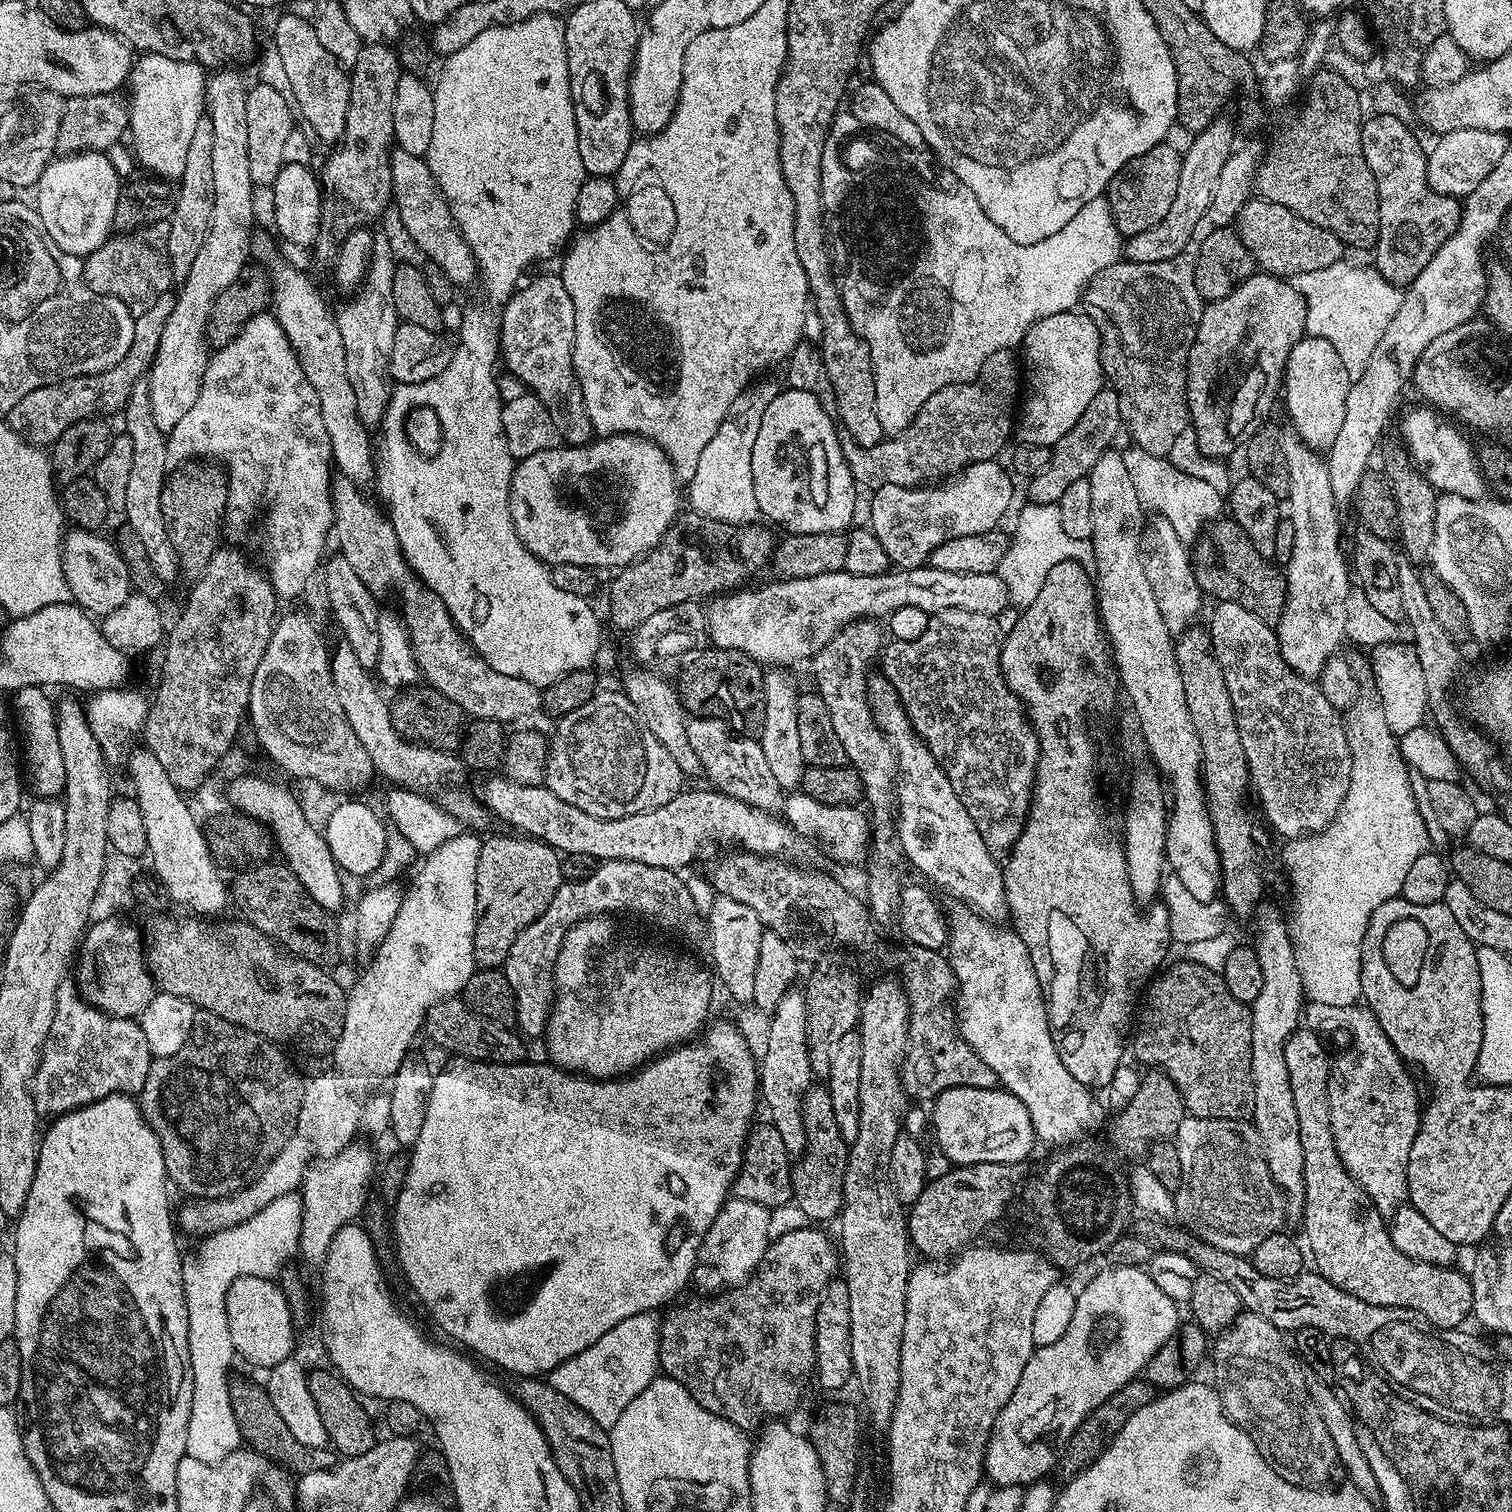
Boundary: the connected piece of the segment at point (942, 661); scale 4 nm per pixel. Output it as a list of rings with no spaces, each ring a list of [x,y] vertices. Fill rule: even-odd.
[[[957,608],[942,610],[929,619],[928,628],[921,636],[900,642],[900,650],[896,650],[900,652],[900,656],[904,656],[902,658],[904,670],[918,674],[918,678],[926,678],[926,682],[930,678],[932,696],[938,702],[938,712],[952,712],[952,718],[970,718],[970,720],[962,720],[962,722],[970,722],[970,724],[962,724],[962,726],[968,726],[968,732],[966,728],[962,732],[952,732],[952,736],[948,736],[948,744],[944,744],[944,748],[932,749],[931,753],[942,766],[959,800],[966,806],[967,813],[978,827],[983,841],[994,852],[1009,851],[1017,838],[1021,836],[1021,831],[1028,820],[1032,786],[1036,782],[1036,767],[1040,757],[1036,731],[1032,728],[1032,722],[1028,718],[1020,697],[1015,696],[1010,690],[1000,665],[1002,643],[1000,622],[995,616],[976,614],[974,610],[958,610]],[[956,752],[964,756],[960,764],[952,764],[952,756],[956,756]],[[960,768],[968,768],[968,772],[974,770],[976,784],[972,784],[972,780],[968,780],[968,772],[960,772]],[[984,786],[998,786],[996,790],[1000,792],[994,792],[994,790],[984,792]],[[996,831],[1008,837],[1005,840],[996,840]]]

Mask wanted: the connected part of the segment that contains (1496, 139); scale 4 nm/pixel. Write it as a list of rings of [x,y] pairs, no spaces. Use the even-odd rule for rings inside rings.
[[[1454,130],[1443,133],[1440,140],[1427,153],[1428,184],[1442,196],[1463,198],[1476,189],[1478,182],[1502,162],[1502,154],[1510,147],[1510,140],[1503,132],[1488,130]]]

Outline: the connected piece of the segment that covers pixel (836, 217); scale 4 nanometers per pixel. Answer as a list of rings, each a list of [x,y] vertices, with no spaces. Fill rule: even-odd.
[[[891,138],[883,140],[882,146],[876,154],[876,160],[872,164],[868,164],[866,168],[844,168],[840,164],[840,158],[836,155],[836,168],[844,171],[844,176],[840,179],[838,186],[830,186],[828,167],[825,164],[822,166],[822,200],[825,213],[830,217],[830,236],[833,241],[844,240],[845,246],[848,247],[848,265],[845,266],[844,276],[842,272],[842,279],[839,281],[840,301],[843,304],[846,303],[848,296],[860,296],[860,300],[864,300],[864,296],[868,296],[868,292],[864,292],[864,288],[868,288],[868,276],[908,276],[908,284],[916,284],[916,300],[908,300],[908,308],[900,308],[900,316],[884,316],[884,324],[892,324],[892,332],[884,332],[884,340],[876,340],[876,348],[868,348],[872,359],[872,373],[874,374],[872,395],[876,402],[878,422],[886,434],[905,432],[910,426],[910,422],[914,422],[921,406],[935,392],[942,391],[947,384],[967,384],[975,381],[979,377],[986,358],[990,358],[990,354],[1015,349],[1015,344],[1017,347],[1023,341],[1024,336],[1030,330],[1030,326],[1034,326],[1037,320],[1050,318],[1050,314],[1073,311],[1081,303],[1088,283],[1099,272],[1117,263],[1122,256],[1122,237],[1116,228],[1116,218],[1112,215],[1112,207],[1108,205],[1104,196],[1086,202],[1086,206],[1082,206],[1082,210],[1078,210],[1078,214],[1074,214],[1074,218],[1070,218],[1070,222],[1066,222],[1066,226],[1062,226],[1062,230],[1058,230],[1056,234],[1050,234],[1050,238],[1042,238],[1040,242],[1033,244],[1019,244],[1014,238],[1010,238],[1010,234],[1006,234],[1006,230],[994,226],[990,222],[990,218],[984,216],[982,206],[978,206],[972,192],[967,190],[938,192],[940,184],[936,181],[935,170],[932,169],[933,161],[931,159],[928,159],[929,161],[923,160],[920,155],[921,153],[917,149],[907,148],[902,142]],[[924,196],[930,196],[930,202],[924,211],[924,220],[926,227],[930,229],[932,242],[936,245],[937,255],[941,259],[940,282],[938,284],[924,284],[924,276],[912,276],[912,208],[920,208],[920,200],[924,200]]]

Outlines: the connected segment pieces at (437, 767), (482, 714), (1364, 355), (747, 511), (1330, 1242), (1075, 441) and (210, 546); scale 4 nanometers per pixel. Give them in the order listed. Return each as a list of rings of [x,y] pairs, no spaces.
[[[339,641],[337,648],[333,649],[330,656],[332,670],[332,685],[338,694],[338,700],[342,703],[343,713],[346,714],[350,728],[354,732],[358,742],[369,754],[373,771],[382,774],[389,783],[403,789],[413,789],[423,794],[427,788],[436,788],[444,784],[456,772],[458,760],[453,753],[434,750],[430,746],[414,744],[402,739],[394,730],[393,719],[390,718],[389,701],[384,700],[383,691],[371,673],[358,662],[354,650],[348,643]]]
[[[337,475],[333,479],[334,540],[340,543],[339,555],[350,562],[350,566],[354,566],[354,574],[362,578],[369,590],[374,594],[397,592],[400,595],[399,611],[408,630],[408,641],[412,644],[416,665],[419,666],[427,687],[446,694],[450,702],[458,702],[465,717],[472,720],[493,720],[508,726],[511,725],[511,720],[532,716],[536,711],[539,713],[542,708],[541,689],[526,682],[526,678],[498,674],[498,670],[491,668],[476,653],[476,649],[464,639],[463,632],[457,628],[451,616],[412,571],[387,515],[379,507],[376,509],[364,495],[354,482],[350,482],[350,478]]]
[[[1339,260],[1326,270],[1310,270],[1310,274],[1295,277],[1294,283],[1306,302],[1305,333],[1332,343],[1340,352],[1346,370],[1355,378],[1366,370],[1374,346],[1378,346],[1386,326],[1390,326],[1394,314],[1398,314],[1404,292],[1397,285],[1386,282],[1375,267],[1359,268],[1348,263]]]
[[[763,380],[745,388],[734,402],[730,402],[730,410],[726,410],[722,426],[718,426],[714,438],[710,438],[706,450],[702,450],[702,458],[698,458],[694,478],[687,481],[687,503],[689,500],[691,511],[705,520],[739,526],[754,524],[761,519],[758,498],[754,498],[754,470],[750,466],[750,458],[754,454],[758,426],[762,426],[762,414],[766,414],[766,406],[770,406],[770,402],[774,402],[776,395],[782,391],[781,385]]]
[[[1297,1030],[1292,1033],[1292,1037],[1284,1044],[1284,1057],[1286,1058],[1286,1070],[1290,1078],[1290,1090],[1294,1094],[1294,1106],[1298,1112],[1298,1130],[1300,1131],[1300,1142],[1302,1144],[1302,1154],[1304,1155],[1304,1211],[1302,1213],[1302,1221],[1304,1220],[1304,1236],[1308,1239],[1307,1251],[1310,1253],[1310,1260],[1314,1263],[1315,1271],[1320,1273],[1322,1278],[1326,1278],[1330,1282],[1334,1282],[1334,1286],[1338,1286],[1338,1290],[1346,1290],[1346,1294],[1354,1294],[1354,1298],[1362,1298],[1362,1302],[1373,1304],[1374,1306],[1394,1306],[1395,1308],[1405,1308],[1406,1310],[1414,1310],[1422,1318],[1426,1318],[1435,1328],[1460,1328],[1464,1319],[1472,1316],[1472,1282],[1467,1275],[1464,1276],[1459,1272],[1459,1267],[1445,1266],[1443,1264],[1427,1264],[1426,1262],[1418,1262],[1414,1258],[1410,1258],[1406,1254],[1402,1254],[1402,1250],[1398,1250],[1398,1246],[1394,1246],[1394,1242],[1388,1233],[1388,1224],[1385,1217],[1377,1208],[1372,1205],[1371,1198],[1362,1190],[1362,1186],[1358,1186],[1358,1182],[1351,1176],[1342,1166],[1342,1158],[1338,1158],[1338,1150],[1334,1146],[1334,1138],[1330,1134],[1330,1114],[1328,1113],[1328,1081],[1330,1079],[1330,1064],[1328,1068],[1328,1052],[1324,1049],[1324,1044],[1320,1040],[1321,1037],[1312,1030]]]
[[[1105,386],[1098,390],[1098,394],[1094,394],[1094,399],[1087,404],[1082,418],[1078,418],[1073,428],[1067,434],[1062,434],[1059,442],[1052,445],[1052,464],[1049,468],[1027,481],[1027,499],[1033,504],[1055,504],[1072,483],[1087,477],[1092,471],[1094,462],[1098,462],[1098,458],[1102,458],[1102,454],[1115,445],[1112,443],[1115,442],[1119,432],[1122,432],[1122,421],[1118,394],[1111,386]]]
[[[184,462],[177,468],[180,469],[175,469],[164,482],[162,518],[168,541],[180,559],[183,579],[195,582],[222,544],[220,520],[222,524],[228,507],[228,478],[223,467],[212,462]]]

